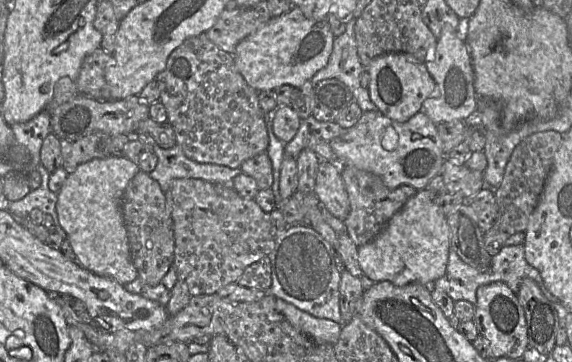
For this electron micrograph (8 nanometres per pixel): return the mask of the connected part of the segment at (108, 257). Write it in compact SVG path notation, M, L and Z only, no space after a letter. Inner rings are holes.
M109 155L79 164L69 173L57 193L56 212L67 234L76 262L100 276L125 285L138 277L121 211L121 199L130 180L139 171L138 164L126 157Z

